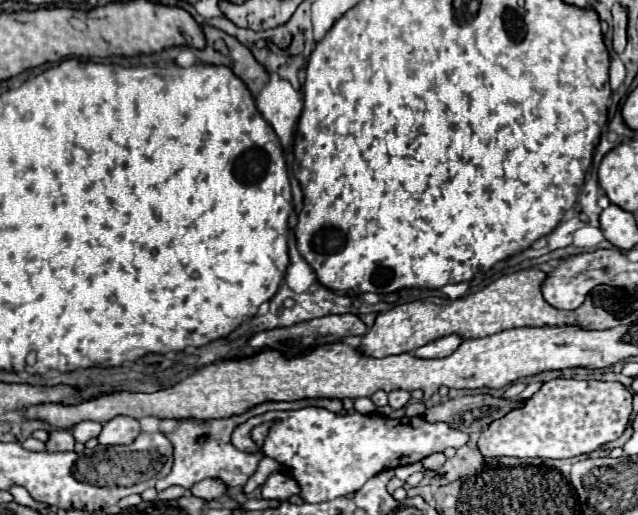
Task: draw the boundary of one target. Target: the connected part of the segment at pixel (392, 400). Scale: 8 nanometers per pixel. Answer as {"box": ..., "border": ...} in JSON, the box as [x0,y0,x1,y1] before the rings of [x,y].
{"box":[388,390,410,410],"border":[[[394,390],[388,394],[388,404],[392,410],[404,408],[408,404],[408,400],[410,400],[410,392],[406,392],[406,390]]]}

